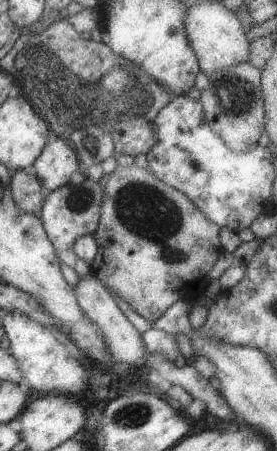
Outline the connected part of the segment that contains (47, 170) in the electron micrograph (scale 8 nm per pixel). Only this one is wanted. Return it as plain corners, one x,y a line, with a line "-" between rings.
56,138
54,142
44,144
40,154
32,162
30,172
38,178
44,192
50,192
70,182
70,174
78,168
80,168
80,160
74,148
66,140

